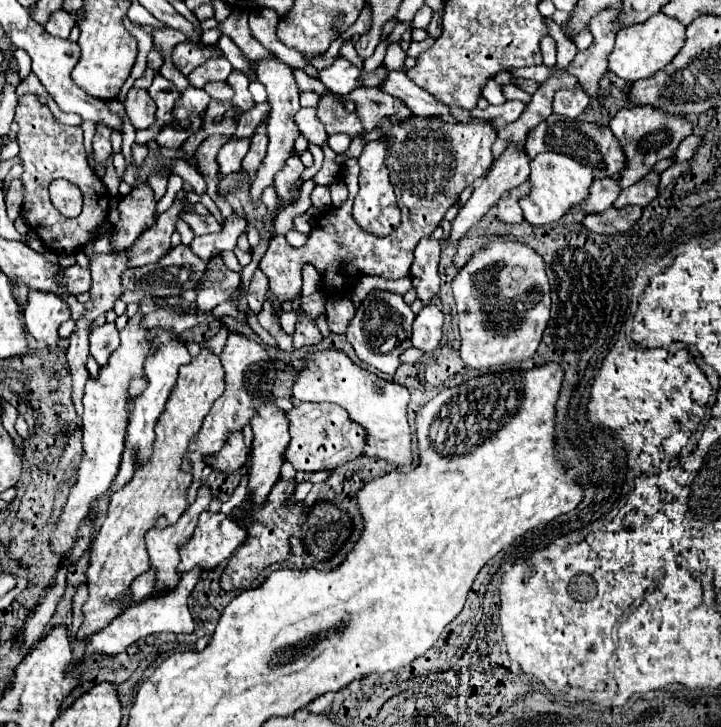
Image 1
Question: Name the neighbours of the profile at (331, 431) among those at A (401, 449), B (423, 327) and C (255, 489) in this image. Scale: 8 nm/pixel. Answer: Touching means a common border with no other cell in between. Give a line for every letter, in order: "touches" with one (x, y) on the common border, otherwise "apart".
A: touches (345, 411)
B: apart
C: touches (289, 437)

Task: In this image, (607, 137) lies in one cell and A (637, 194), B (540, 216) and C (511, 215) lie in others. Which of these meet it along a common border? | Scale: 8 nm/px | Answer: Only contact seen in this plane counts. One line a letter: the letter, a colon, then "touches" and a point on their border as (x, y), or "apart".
A: apart
B: touches (573, 159)
C: apart

